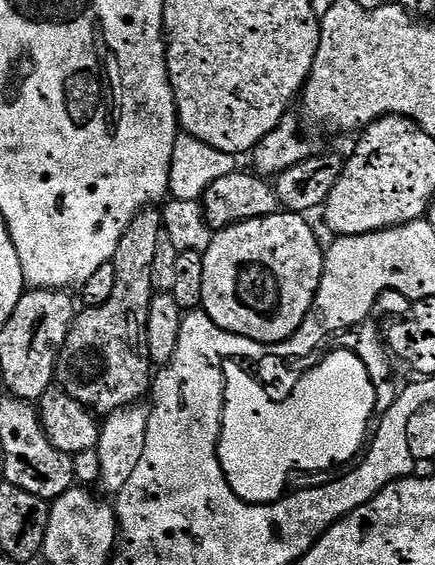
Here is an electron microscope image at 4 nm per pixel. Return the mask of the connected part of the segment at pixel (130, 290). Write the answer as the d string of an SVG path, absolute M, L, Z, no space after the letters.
M157 207L144 209L131 223L131 227L120 230L115 241L115 255L111 264L115 267L115 291L111 291L111 299L102 305L85 307L74 316L73 326L57 357L56 384L71 395L83 407L92 409L94 414L108 415L136 405L141 396L148 394L151 382L155 377L155 369L149 359L147 347L147 315L155 296L151 283L151 263L155 259L157 241L163 235L162 210Z

